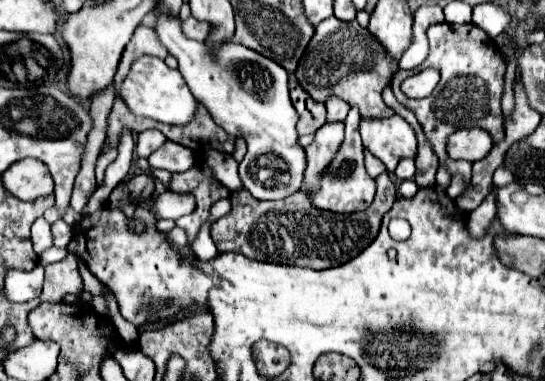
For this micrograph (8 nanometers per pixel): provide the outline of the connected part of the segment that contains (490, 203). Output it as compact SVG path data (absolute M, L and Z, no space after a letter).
M492 186L490 194L484 198L484 202L474 212L468 214L470 232L474 236L482 236L494 216L496 216L496 186Z

